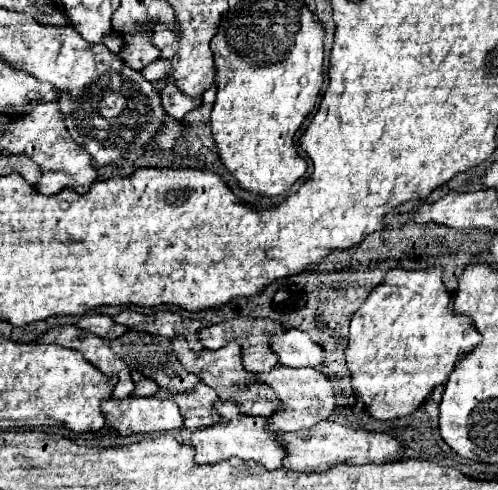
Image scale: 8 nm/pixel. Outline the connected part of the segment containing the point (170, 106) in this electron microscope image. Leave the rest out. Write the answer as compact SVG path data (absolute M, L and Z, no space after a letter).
M168 80L166 86L164 86L164 90L162 90L162 104L164 104L164 110L172 118L180 120L186 112L198 108L202 102L200 100L192 100L190 96L182 96L182 92L176 92L176 90L178 88L172 84L172 80Z

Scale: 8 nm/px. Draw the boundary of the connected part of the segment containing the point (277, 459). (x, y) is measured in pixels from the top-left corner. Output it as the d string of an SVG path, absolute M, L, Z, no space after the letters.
M218 400L216 410L222 416L222 420L214 426L196 430L192 434L192 446L196 448L196 462L198 464L216 464L226 458L236 456L242 460L254 460L268 470L282 468L284 446L278 442L276 432L272 432L272 428L268 428L268 418L240 414L238 406L228 400Z

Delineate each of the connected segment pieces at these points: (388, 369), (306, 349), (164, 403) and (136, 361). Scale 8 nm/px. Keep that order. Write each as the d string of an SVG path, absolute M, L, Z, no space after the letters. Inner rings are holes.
M434 264L426 270L392 268L386 272L382 284L378 284L366 302L354 312L350 320L350 338L346 348L346 364L352 374L352 390L358 394L366 410L376 420L394 420L412 414L434 386L444 384L454 368L456 358L462 352L472 350L482 342L472 320L464 314L456 314L452 308L452 294L446 292L442 282L442 268Z
M290 328L284 336L272 338L272 350L278 354L280 364L292 368L320 368L326 356L324 348L298 328Z
M128 396L128 398L108 398L102 404L102 412L106 416L106 426L114 428L120 434L140 434L140 432L156 432L156 430L176 430L184 424L184 418L180 416L180 408L176 408L176 402L172 398L154 398L154 396Z
M128 330L124 336L112 340L110 346L132 370L142 372L144 376L152 378L160 388L164 388L172 394L192 392L192 388L196 388L196 384L200 382L200 378L196 374L190 374L182 368L182 364L178 362L176 354L174 354L174 346L172 346L170 338L148 334L148 332L138 332L138 330Z

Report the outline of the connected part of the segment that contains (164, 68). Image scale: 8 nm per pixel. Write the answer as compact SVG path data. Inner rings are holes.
M154 60L152 64L148 64L148 68L142 68L140 72L152 84L168 80L168 60Z

